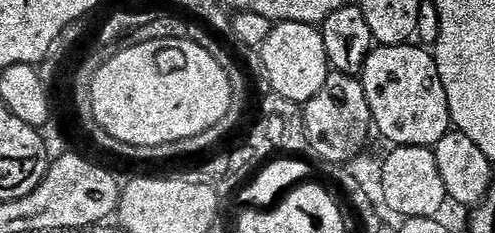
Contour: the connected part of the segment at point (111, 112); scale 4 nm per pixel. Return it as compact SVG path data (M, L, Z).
M155 39L119 51L93 77L94 117L115 139L135 147L170 145L203 135L233 106L231 79L199 43Z

